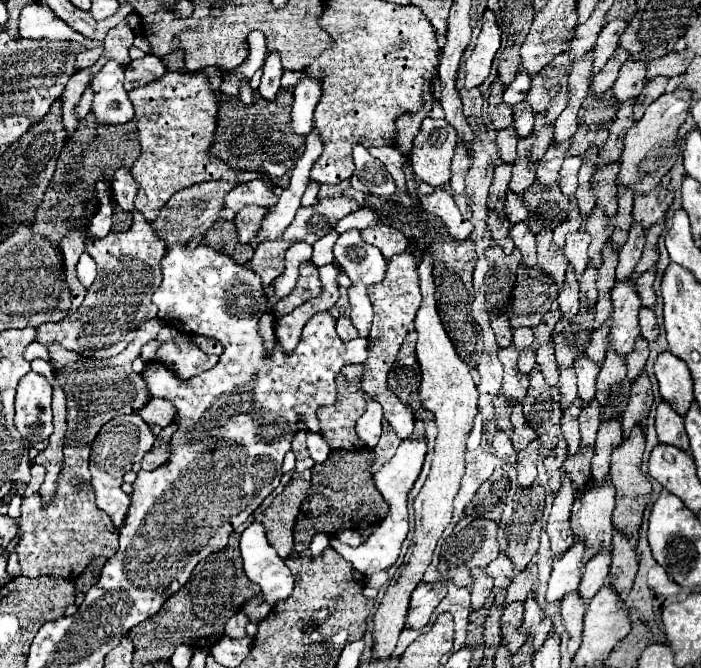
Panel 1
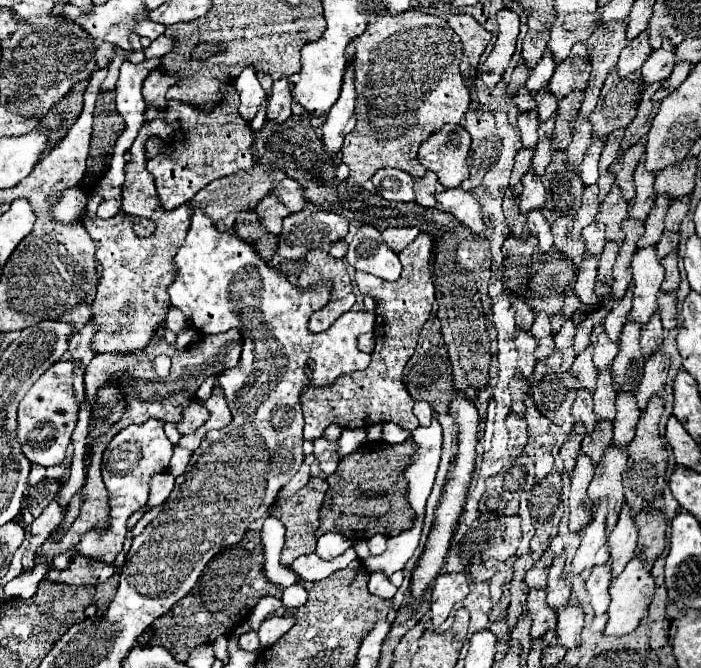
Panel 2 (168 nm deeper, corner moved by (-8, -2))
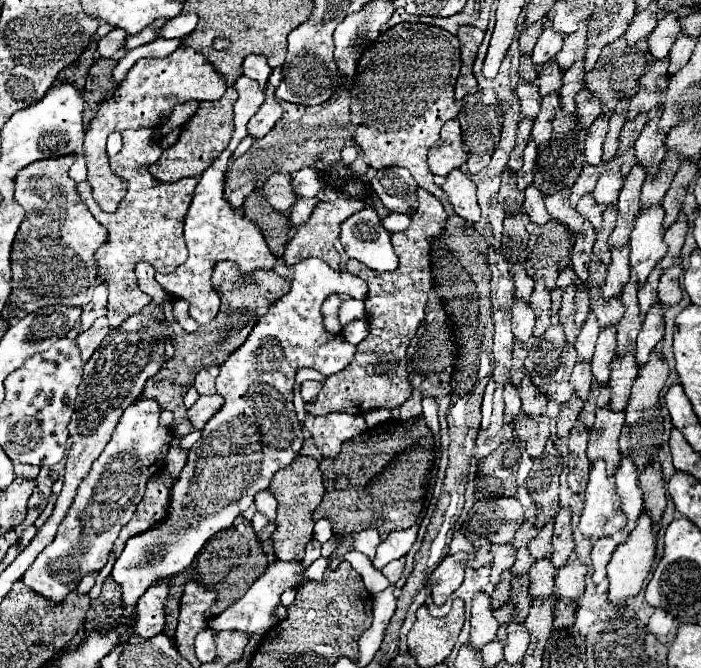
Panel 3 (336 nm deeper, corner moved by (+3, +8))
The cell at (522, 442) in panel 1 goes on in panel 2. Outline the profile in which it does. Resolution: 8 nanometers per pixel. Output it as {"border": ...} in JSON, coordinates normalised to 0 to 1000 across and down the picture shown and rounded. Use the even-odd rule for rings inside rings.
{"border":[[[750,593],[748,605],[750,605],[750,623],[748,623],[748,626],[750,626],[750,632],[753,632],[753,647],[756,647],[756,653],[767,653],[767,650],[782,647],[787,632],[767,617],[759,593]]]}

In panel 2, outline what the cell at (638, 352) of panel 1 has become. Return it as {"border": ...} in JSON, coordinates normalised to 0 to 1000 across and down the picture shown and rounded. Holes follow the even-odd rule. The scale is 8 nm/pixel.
{"border":[[[933,467],[924,485],[916,491],[916,506],[913,506],[913,518],[922,533],[927,533],[939,521],[939,515],[944,512],[944,503],[947,503],[947,491],[942,482],[942,470]]]}

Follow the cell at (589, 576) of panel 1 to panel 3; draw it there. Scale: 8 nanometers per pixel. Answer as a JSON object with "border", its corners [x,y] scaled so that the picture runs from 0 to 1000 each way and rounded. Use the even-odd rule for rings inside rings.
{"border":[[[886,689],[886,698],[877,710],[877,731],[880,731],[880,743],[886,746],[886,763],[892,766],[892,775],[894,775],[894,784],[892,790],[886,793],[886,802],[892,811],[892,805],[897,802],[897,796],[906,790],[909,784],[909,775],[917,763],[917,751],[914,751],[914,734],[909,728],[909,701],[900,689]]]}

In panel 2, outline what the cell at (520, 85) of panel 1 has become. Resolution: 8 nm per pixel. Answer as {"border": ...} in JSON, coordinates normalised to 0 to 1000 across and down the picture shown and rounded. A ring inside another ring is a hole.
{"border":[[[782,75],[782,78],[773,84],[773,90],[765,96],[765,102],[759,105],[759,111],[756,111],[753,123],[750,123],[753,135],[756,135],[756,138],[767,138],[770,132],[776,132],[776,129],[785,123],[793,96],[796,96],[793,87],[790,87],[787,78]]]}

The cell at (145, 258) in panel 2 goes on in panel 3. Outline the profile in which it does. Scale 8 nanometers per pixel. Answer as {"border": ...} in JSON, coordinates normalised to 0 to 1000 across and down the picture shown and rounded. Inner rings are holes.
{"border":[[[215,192],[175,198],[175,222],[161,237],[161,260],[178,269],[181,290],[164,317],[147,317],[130,296],[127,281],[113,281],[110,275],[116,299],[136,323],[136,329],[144,332],[155,347],[155,359],[136,377],[136,389],[141,416],[147,416],[155,434],[153,479],[158,491],[167,491],[175,479],[181,479],[187,470],[195,470],[204,458],[215,452],[215,446],[204,440],[193,422],[195,392],[213,392],[223,407],[241,410],[267,389],[267,371],[261,362],[261,326],[267,320],[275,284],[284,268],[261,266],[250,275],[230,275],[227,269],[221,269],[213,260],[213,249],[230,235],[230,222],[215,213],[215,204]]]}

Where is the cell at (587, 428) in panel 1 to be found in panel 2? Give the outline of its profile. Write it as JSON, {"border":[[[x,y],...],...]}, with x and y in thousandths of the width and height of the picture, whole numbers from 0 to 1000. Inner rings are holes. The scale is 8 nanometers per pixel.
{"border":[[[862,551],[853,557],[853,575],[847,584],[847,617],[856,629],[876,629],[876,596],[879,587],[873,581],[873,557]]]}

